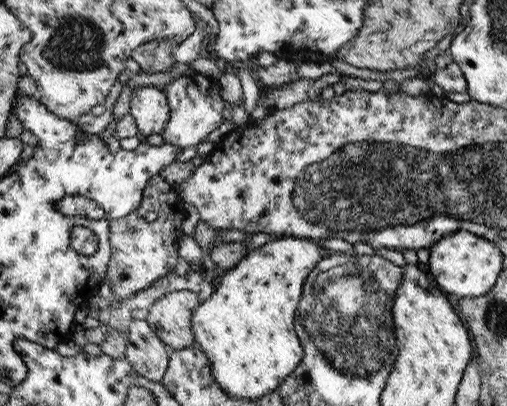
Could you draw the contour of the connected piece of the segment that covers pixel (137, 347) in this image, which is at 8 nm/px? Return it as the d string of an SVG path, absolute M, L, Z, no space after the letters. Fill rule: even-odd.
M133 319L128 327L125 358L140 376L162 382L169 367L170 349L158 339L145 319Z

